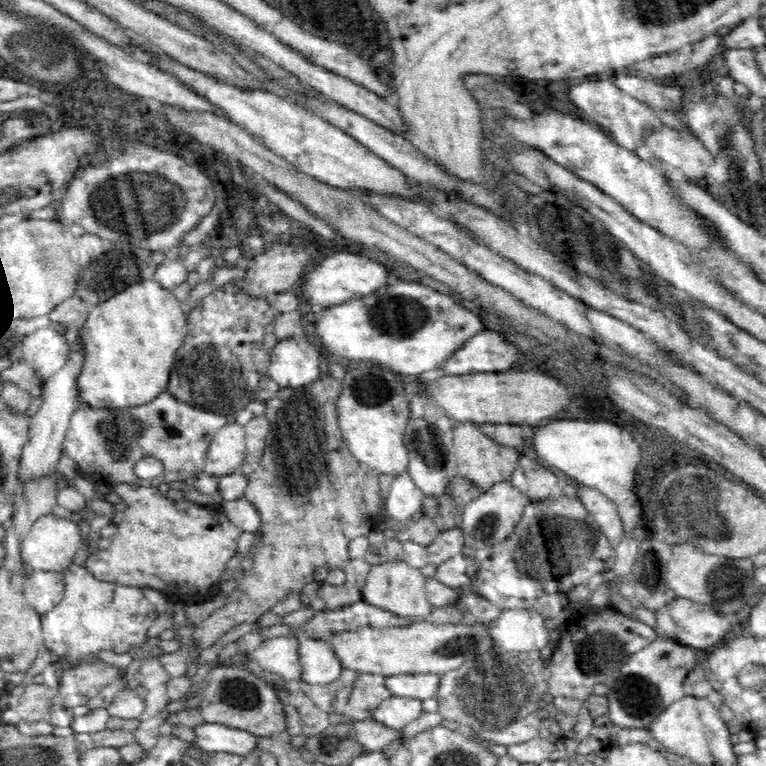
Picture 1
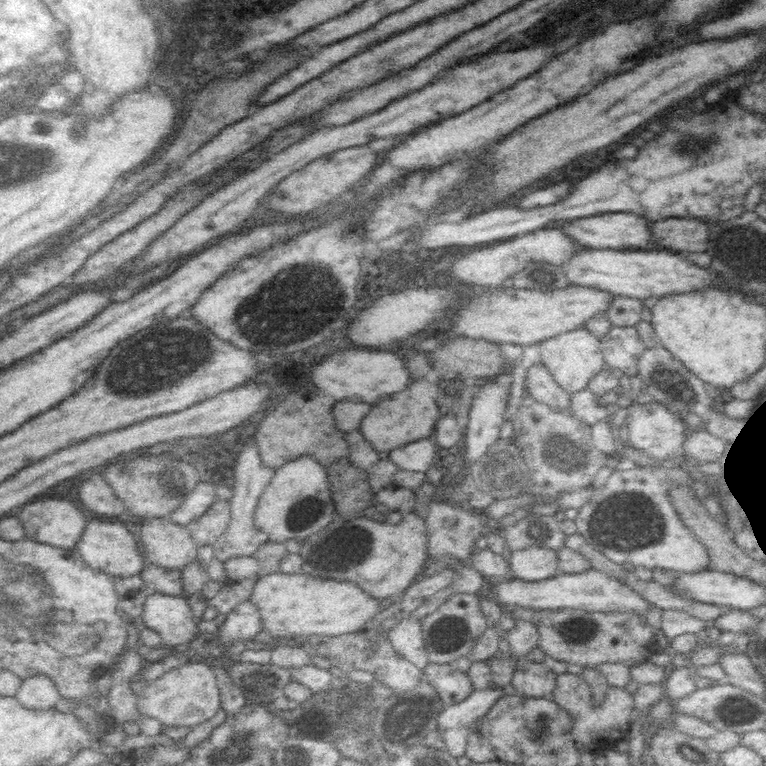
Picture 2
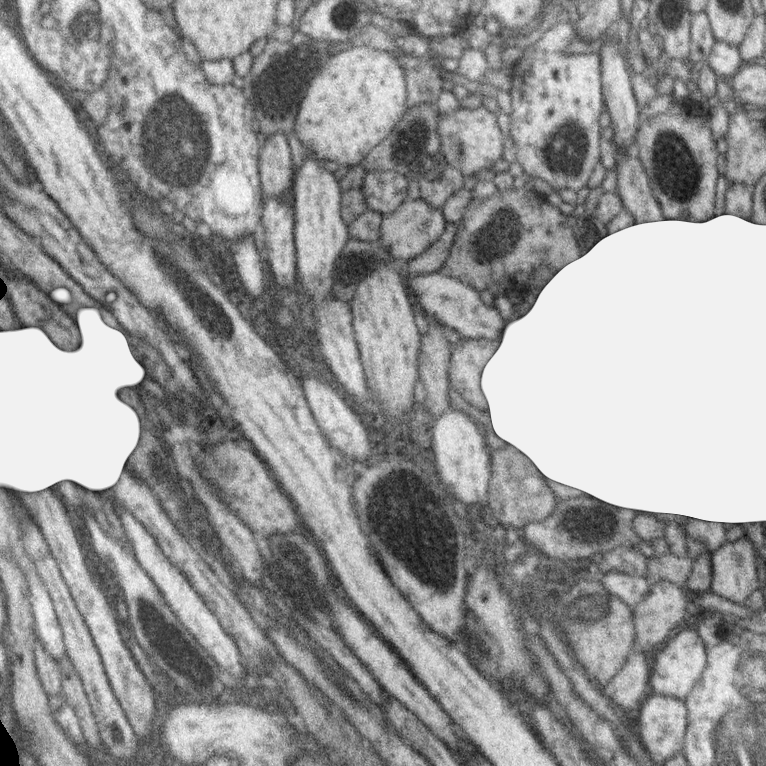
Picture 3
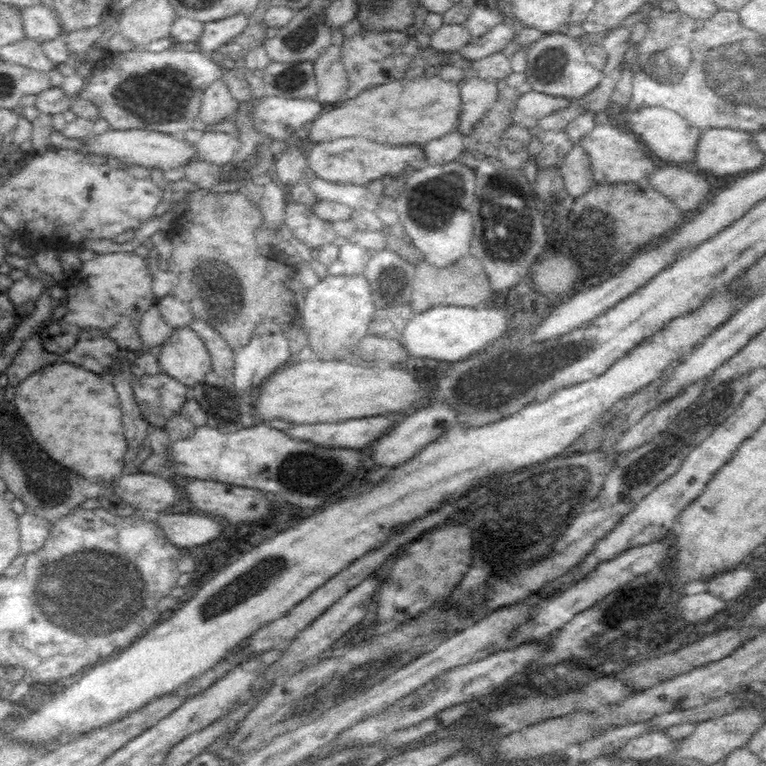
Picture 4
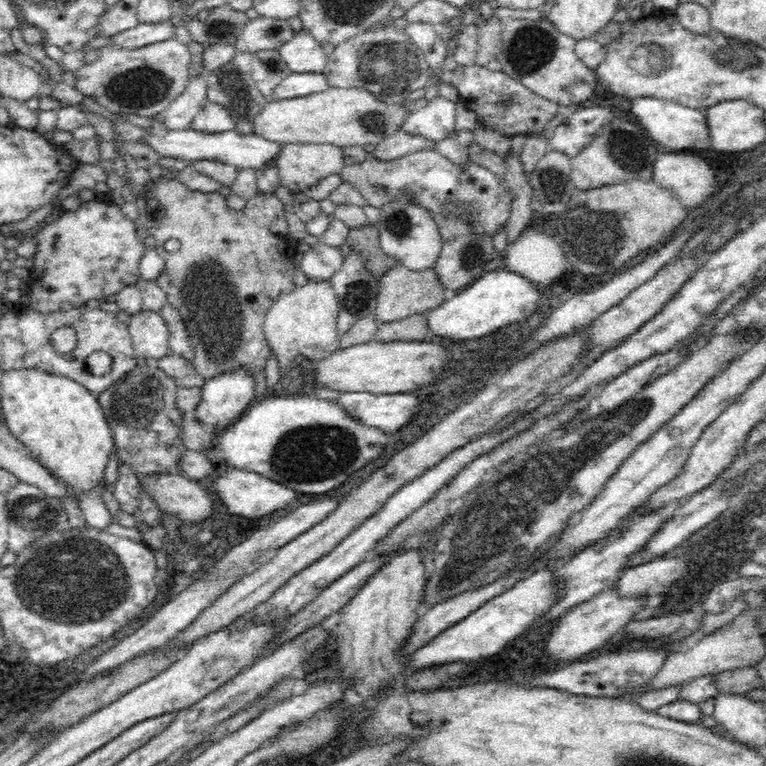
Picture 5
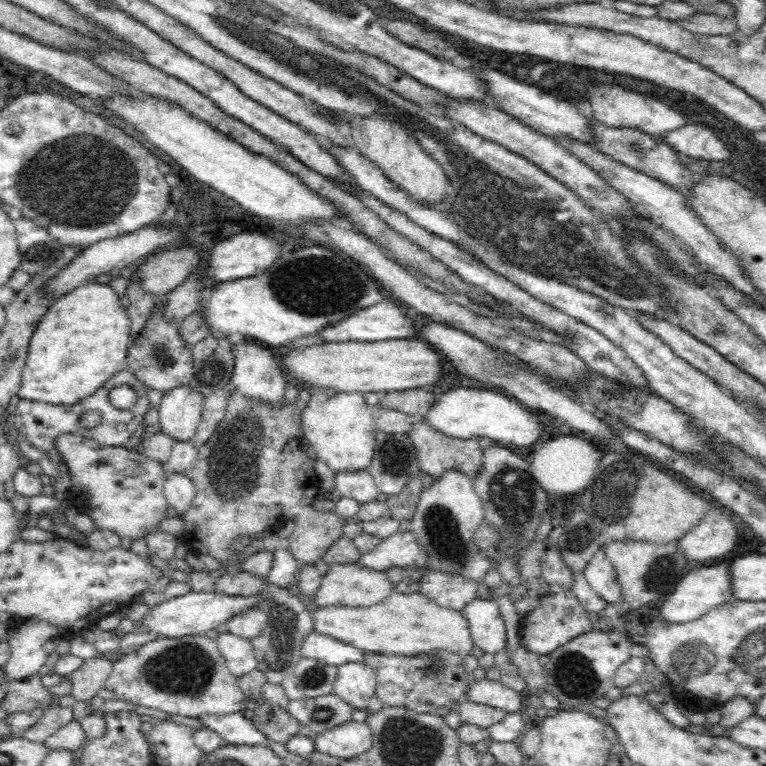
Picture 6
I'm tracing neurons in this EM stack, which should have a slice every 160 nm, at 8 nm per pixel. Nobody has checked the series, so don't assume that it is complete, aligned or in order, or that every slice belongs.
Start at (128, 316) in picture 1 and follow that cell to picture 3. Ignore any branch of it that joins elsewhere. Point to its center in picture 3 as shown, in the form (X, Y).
(353, 102)

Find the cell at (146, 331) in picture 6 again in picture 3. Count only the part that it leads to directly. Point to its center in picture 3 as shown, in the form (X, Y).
(385, 189)

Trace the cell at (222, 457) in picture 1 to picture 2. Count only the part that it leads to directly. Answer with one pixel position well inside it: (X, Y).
(572, 360)

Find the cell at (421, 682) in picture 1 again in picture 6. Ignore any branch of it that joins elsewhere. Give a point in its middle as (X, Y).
(329, 650)

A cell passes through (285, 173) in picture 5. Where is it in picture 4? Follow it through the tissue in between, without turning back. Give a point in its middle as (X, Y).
(354, 160)

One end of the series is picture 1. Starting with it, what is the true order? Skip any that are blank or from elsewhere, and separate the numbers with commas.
1, 5, 6, 4, 3, 2

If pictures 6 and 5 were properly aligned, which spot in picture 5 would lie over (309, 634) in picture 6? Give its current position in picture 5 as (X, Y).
(266, 110)

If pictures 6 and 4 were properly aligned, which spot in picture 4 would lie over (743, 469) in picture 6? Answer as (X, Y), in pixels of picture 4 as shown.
(733, 256)

